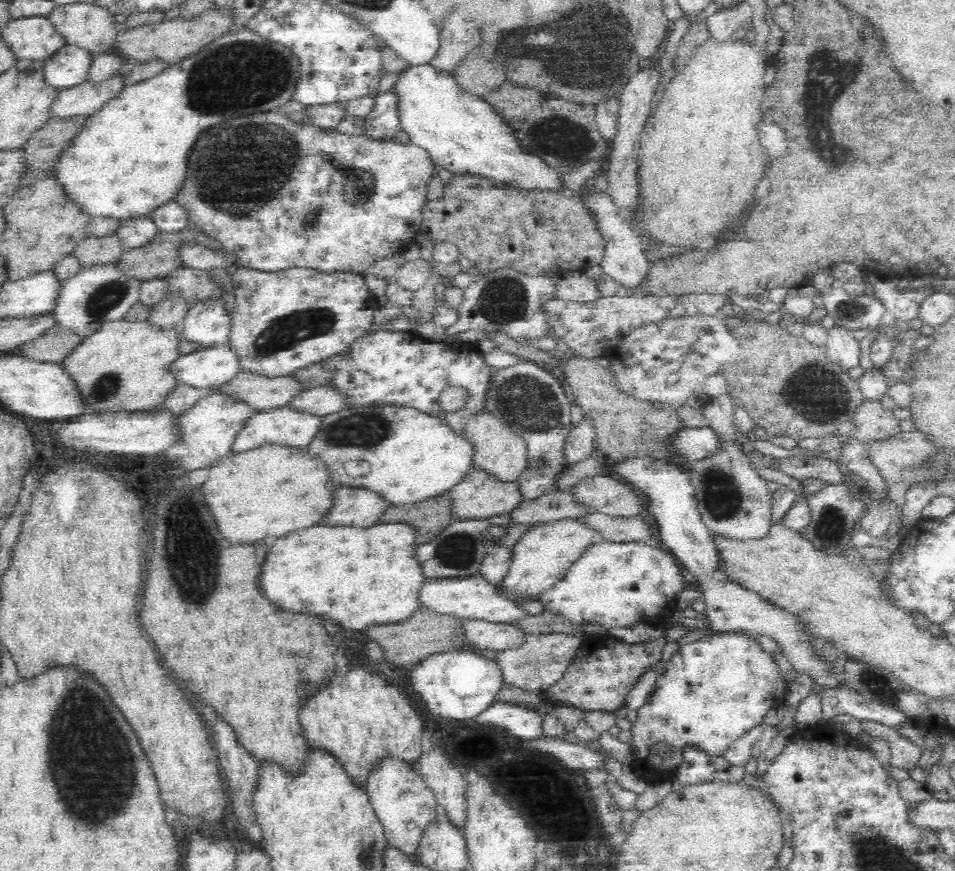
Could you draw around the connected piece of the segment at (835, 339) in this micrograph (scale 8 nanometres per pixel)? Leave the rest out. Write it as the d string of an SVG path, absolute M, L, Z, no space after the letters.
M838 325L830 327L824 345L828 360L846 372L860 364L860 344L854 339L851 329Z

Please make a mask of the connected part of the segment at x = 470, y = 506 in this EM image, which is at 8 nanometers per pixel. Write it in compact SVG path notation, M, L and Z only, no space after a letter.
M473 468L469 474L466 474L464 480L460 484L456 484L448 494L452 498L455 520L459 521L487 520L502 513L510 513L511 510L524 502L518 480L513 480L513 482L500 481L498 477L477 468Z

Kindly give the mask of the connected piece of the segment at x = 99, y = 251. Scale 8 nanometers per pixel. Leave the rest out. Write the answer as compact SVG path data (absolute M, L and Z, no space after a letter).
M110 234L108 236L87 236L76 245L72 253L82 263L82 266L86 267L114 263L124 252L119 236Z

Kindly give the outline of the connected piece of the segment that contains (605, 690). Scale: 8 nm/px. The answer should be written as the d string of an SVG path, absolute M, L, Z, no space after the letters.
M608 634L585 636L574 660L567 666L562 678L556 684L541 691L539 695L504 684L496 699L531 706L531 708L544 713L547 712L546 708L549 705L565 705L584 712L596 710L613 713L616 708L625 706L626 694L632 690L632 686L638 682L638 678L661 659L662 648L666 642L667 640L663 636L656 640L631 645L617 641Z

